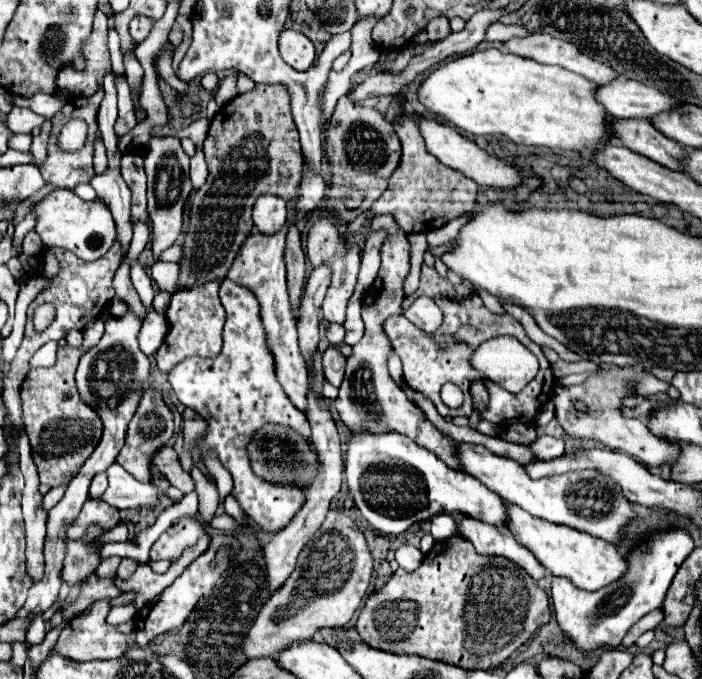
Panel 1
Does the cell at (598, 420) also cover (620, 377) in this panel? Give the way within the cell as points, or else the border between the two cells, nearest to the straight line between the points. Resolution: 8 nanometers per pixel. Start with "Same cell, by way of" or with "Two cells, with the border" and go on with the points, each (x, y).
Same cell, by way of (605, 398)

